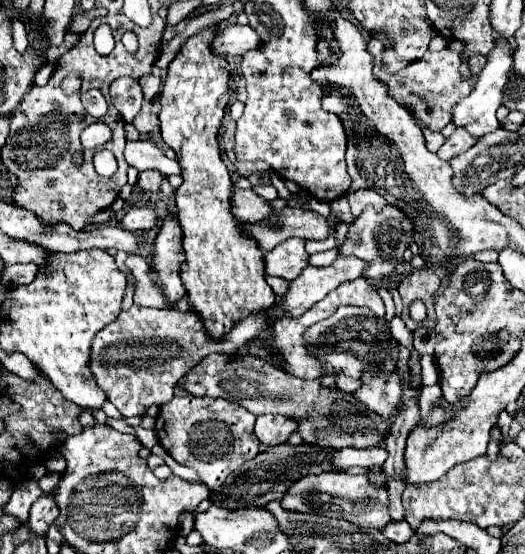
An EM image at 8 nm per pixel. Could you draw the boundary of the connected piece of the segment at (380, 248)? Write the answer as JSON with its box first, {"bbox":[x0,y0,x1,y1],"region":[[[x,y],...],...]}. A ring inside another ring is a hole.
{"bbox":[339,203,415,281],"region":[[[389,203],[383,207],[383,211],[375,211],[373,207],[367,207],[349,227],[345,243],[339,249],[339,255],[349,255],[349,257],[357,257],[365,261],[367,267],[363,277],[369,281],[383,281],[403,261],[405,251],[415,241],[413,233],[415,231],[413,231],[411,219],[399,207],[393,207]]]}

